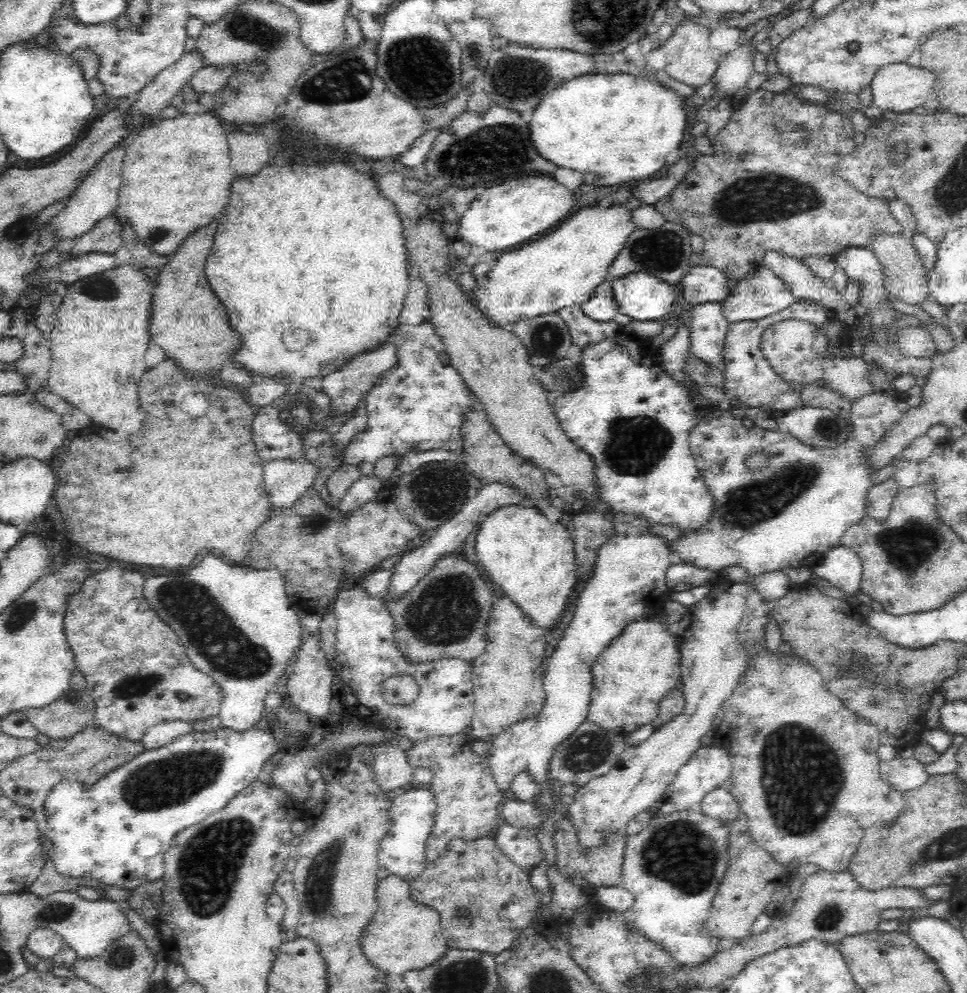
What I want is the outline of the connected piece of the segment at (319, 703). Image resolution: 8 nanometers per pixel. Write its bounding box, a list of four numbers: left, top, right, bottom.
[286,635,335,718]

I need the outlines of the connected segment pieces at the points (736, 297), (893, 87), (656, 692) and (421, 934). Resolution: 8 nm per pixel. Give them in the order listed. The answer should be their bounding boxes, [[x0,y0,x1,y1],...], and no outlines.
[[722,264,796,324],[871,62,937,112],[585,617,682,735],[362,874,449,976]]

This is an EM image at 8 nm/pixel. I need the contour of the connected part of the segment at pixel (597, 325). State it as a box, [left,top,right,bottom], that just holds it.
[558,305,619,349]

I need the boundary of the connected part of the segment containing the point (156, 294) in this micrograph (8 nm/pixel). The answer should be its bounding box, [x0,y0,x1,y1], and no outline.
[149,224,244,382]

